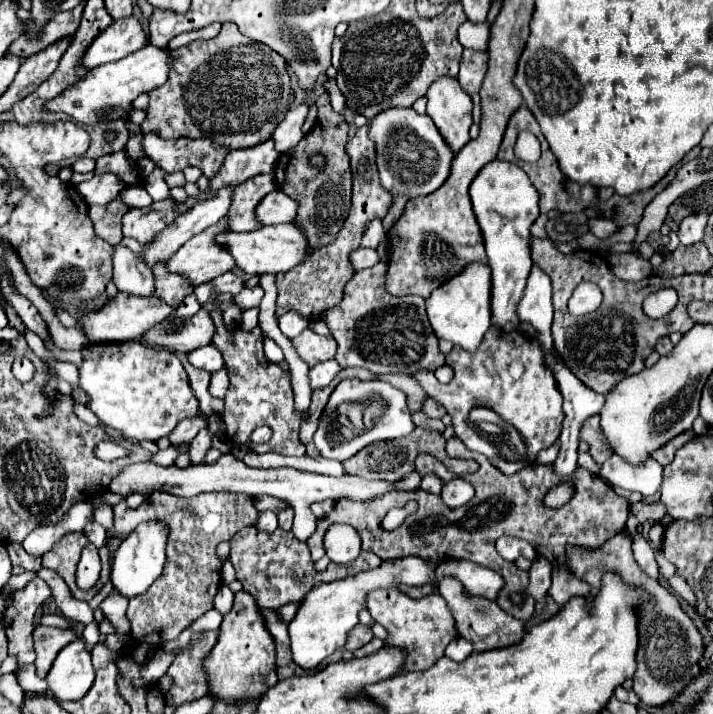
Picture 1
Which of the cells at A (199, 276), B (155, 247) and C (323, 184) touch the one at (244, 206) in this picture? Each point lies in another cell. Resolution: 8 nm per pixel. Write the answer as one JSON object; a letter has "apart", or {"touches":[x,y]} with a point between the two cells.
{"A":{"touches":[229,223]},"B":{"touches":[231,199]},"C":{"touches":[274,181]}}

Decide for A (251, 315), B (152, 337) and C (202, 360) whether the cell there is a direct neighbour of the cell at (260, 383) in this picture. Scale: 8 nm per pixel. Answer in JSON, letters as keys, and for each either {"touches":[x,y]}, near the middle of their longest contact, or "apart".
{"A":{"touches":[247,331]},"B":{"touches":[214,325]},"C":{"touches":[220,351]}}

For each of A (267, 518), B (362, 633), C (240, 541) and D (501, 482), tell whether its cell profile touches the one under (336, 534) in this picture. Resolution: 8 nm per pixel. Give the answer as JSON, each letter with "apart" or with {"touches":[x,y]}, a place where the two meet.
{"A":"apart","B":"apart","C":{"touches":[346,563]},"D":{"touches":[342,523]}}

